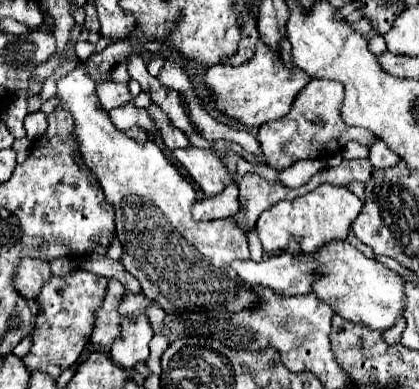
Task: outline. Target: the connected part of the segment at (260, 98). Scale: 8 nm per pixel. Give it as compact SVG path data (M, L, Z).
M259 42L253 60L241 66L211 66L203 74L203 82L211 90L211 100L221 114L249 128L259 128L265 122L279 120L291 110L295 96L309 82L309 76L305 76L299 68L289 70L277 52L269 50L263 42Z

